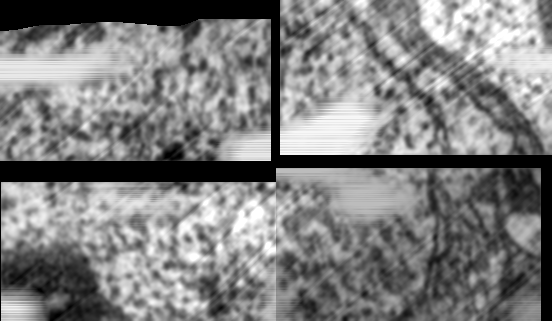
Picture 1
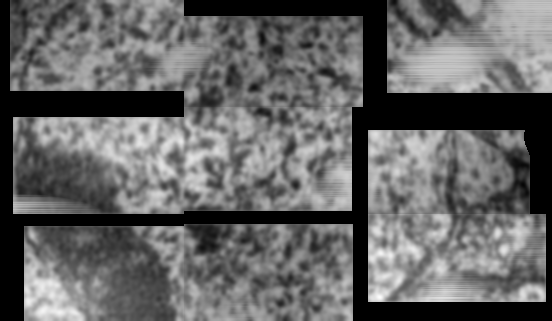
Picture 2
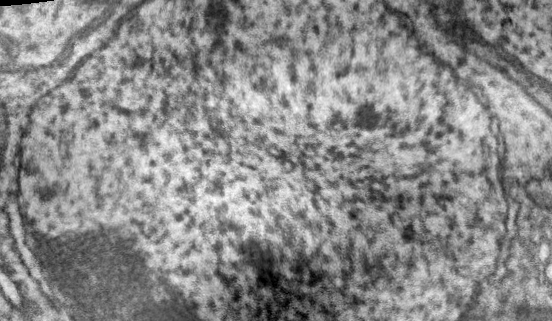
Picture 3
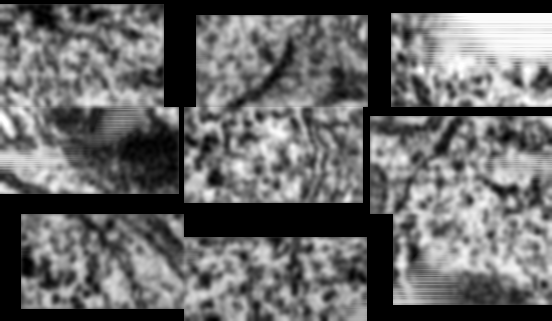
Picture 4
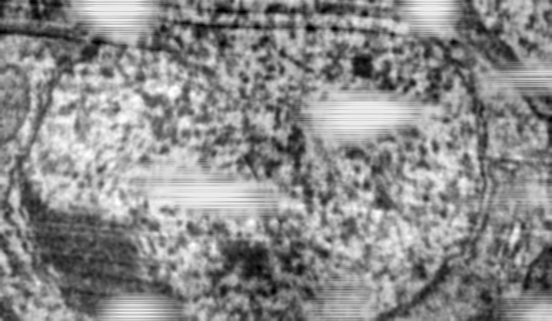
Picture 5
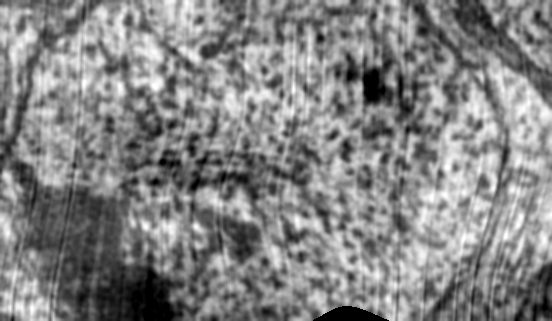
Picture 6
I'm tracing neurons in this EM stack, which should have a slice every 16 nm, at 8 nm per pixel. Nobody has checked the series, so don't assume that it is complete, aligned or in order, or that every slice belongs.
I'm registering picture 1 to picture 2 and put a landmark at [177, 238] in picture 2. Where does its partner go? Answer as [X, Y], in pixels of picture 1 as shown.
[146, 301]

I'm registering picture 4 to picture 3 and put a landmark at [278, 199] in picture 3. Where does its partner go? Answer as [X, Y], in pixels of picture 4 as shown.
[260, 290]

